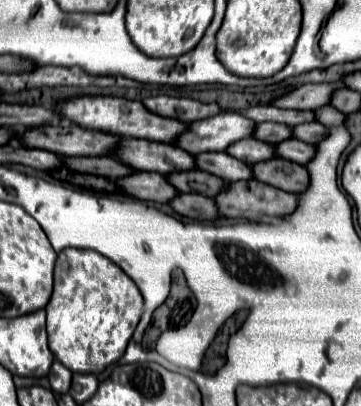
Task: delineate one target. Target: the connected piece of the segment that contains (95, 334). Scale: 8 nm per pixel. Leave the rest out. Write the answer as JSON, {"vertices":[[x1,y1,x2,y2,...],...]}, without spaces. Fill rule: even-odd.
{"vertices":[[65,248,59,252,57,264,55,264,55,284,51,300,45,306,47,312,47,334,49,334,49,348,53,356,65,364,71,372,101,372,111,362,119,360,127,348,127,342,131,340,135,326,143,312,143,298,139,288,133,284,133,280,109,258,93,252,93,250,81,250,81,248],[61,262,69,262,69,270,63,272,59,266]]}

